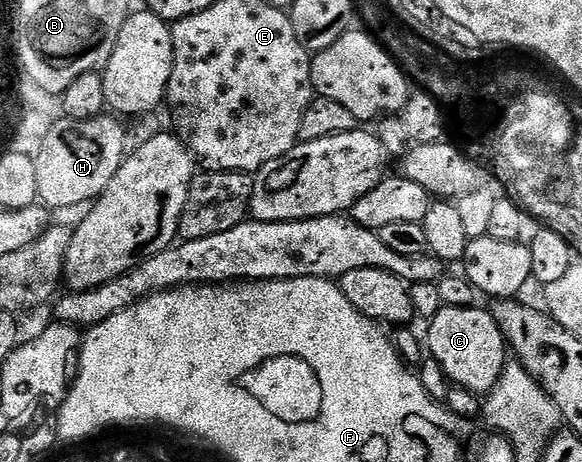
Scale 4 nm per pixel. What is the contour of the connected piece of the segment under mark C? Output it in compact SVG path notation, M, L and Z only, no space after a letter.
M481 306L471 308L447 308L439 310L435 318L428 321L429 344L427 340L427 352L441 363L441 368L453 379L452 383L459 388L466 388L478 394L488 394L493 391L501 377L501 372L506 366L507 345L501 328L495 322L492 311L481 309Z

